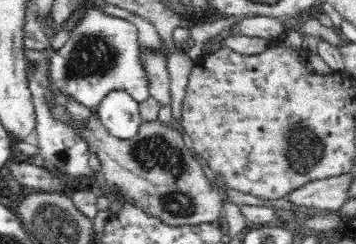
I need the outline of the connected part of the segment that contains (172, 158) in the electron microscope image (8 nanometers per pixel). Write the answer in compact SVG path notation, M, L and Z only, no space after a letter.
M91 116L88 129L80 130L81 135L87 139L91 151L97 154L100 160L100 176L104 182L112 187L114 193L123 202L138 206L143 213L158 219L163 225L170 227L194 226L202 224L215 224L225 218L224 203L230 199L228 189L214 185L192 156L190 149L184 142L182 132L164 125L160 119L146 119L139 125L137 135L133 138L118 139L101 124L98 117Z

